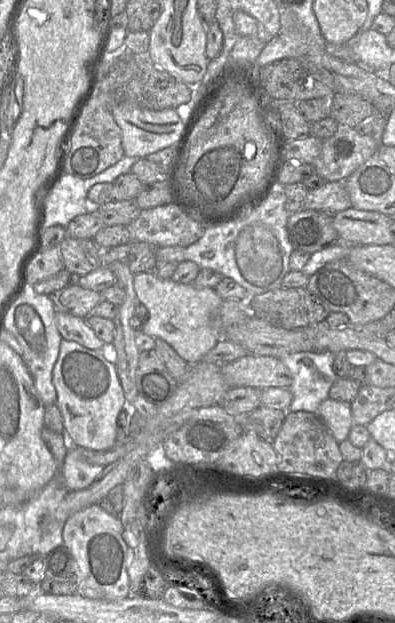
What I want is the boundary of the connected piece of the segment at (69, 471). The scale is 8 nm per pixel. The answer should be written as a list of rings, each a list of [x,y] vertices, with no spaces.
[[[69,443],[69,450],[60,467],[60,474],[69,491],[78,491],[90,486],[103,468],[101,465],[80,460],[78,447]]]

